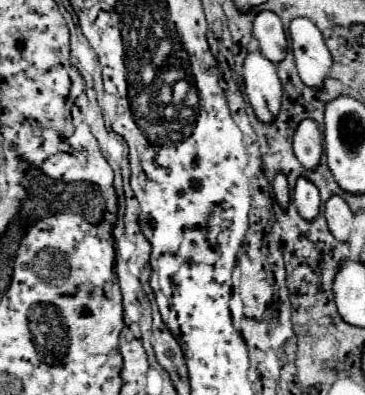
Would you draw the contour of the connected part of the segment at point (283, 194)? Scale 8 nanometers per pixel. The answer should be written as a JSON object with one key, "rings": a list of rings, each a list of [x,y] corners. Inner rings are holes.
{"rings":[[[278,172],[274,178],[274,194],[276,194],[276,200],[280,202],[280,206],[286,208],[288,200],[290,200],[290,188],[288,188],[288,180],[282,172]]]}

